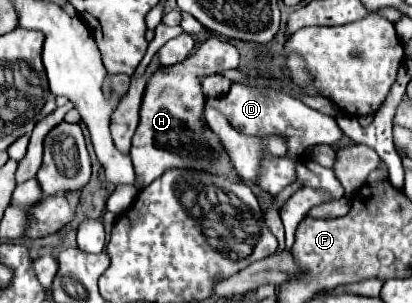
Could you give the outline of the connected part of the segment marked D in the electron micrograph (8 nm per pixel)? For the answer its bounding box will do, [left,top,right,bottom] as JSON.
[208,84,344,154]

